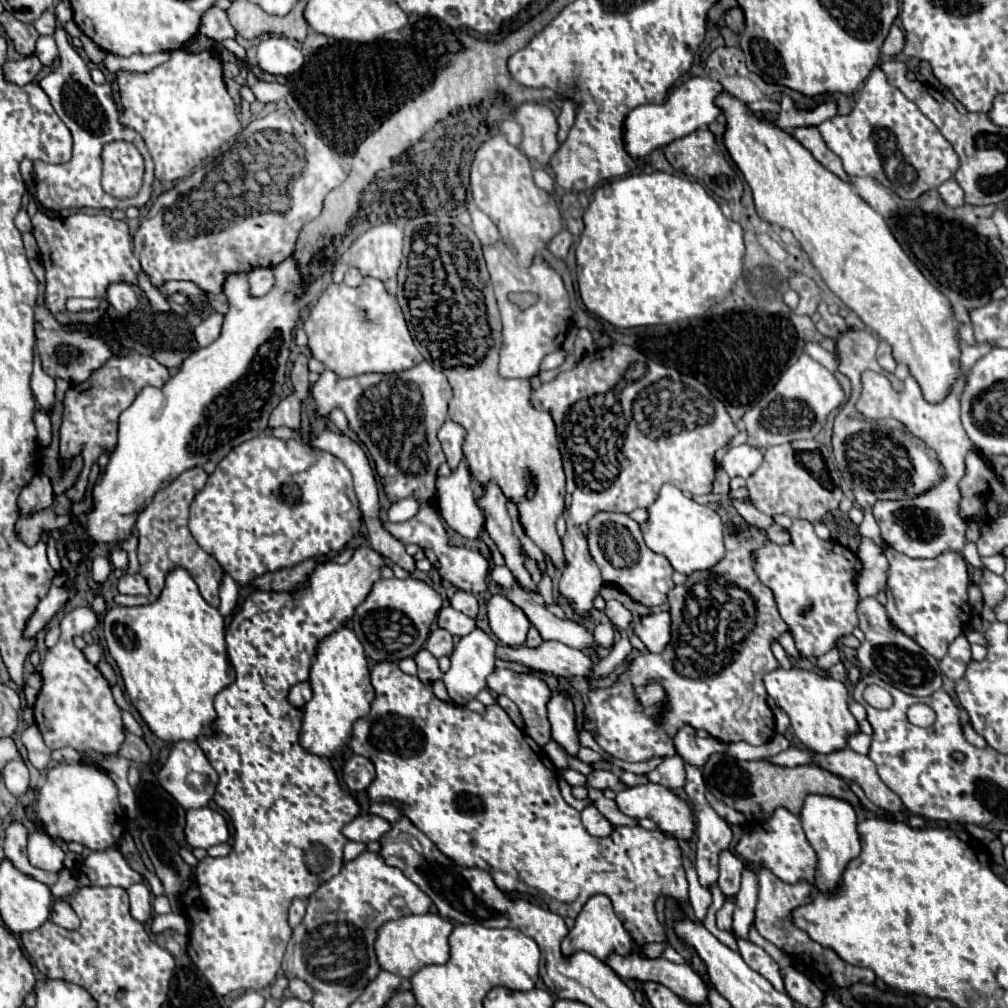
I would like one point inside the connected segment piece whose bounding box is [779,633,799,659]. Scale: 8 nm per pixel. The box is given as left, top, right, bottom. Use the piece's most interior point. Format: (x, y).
(787, 643)

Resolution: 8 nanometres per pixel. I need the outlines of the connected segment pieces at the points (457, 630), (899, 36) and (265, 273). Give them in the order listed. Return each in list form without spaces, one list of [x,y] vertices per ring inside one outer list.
[[[443,607],[439,611],[439,627],[447,629],[451,635],[465,637],[475,629],[475,619],[455,611],[453,607]]]
[[[893,25],[885,43],[883,43],[883,47],[881,47],[881,51],[889,57],[895,57],[903,51],[903,47],[905,47],[905,33],[897,25]]]
[[[257,267],[257,269],[249,271],[251,295],[261,297],[261,295],[269,293],[271,287],[273,287],[273,283],[275,283],[275,277],[273,277],[273,271],[269,267]]]

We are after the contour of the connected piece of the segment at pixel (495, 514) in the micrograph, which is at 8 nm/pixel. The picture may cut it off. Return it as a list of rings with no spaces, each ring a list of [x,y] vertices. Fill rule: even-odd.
[[[489,483],[483,491],[483,497],[477,501],[485,515],[485,529],[493,543],[497,545],[499,553],[505,559],[505,565],[511,569],[517,583],[521,583],[529,591],[539,591],[537,583],[531,579],[529,571],[525,569],[525,553],[521,549],[521,541],[513,533],[511,515],[507,511],[507,499],[495,483]]]

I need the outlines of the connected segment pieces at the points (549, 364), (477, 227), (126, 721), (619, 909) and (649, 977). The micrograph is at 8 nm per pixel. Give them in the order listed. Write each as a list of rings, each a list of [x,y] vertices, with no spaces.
[[[559,349],[551,353],[551,355],[547,355],[547,359],[543,360],[543,364],[541,363],[540,369],[548,370],[548,369],[555,369],[555,367],[559,367],[559,365],[563,363],[566,355],[567,354],[563,349]]]
[[[471,209],[471,219],[473,219],[473,231],[479,237],[481,245],[493,245],[499,241],[499,231],[493,225],[493,221],[479,209]]]
[[[121,711],[121,719],[123,719],[123,725],[131,731],[131,733],[135,733],[135,735],[143,735],[143,731],[141,731],[141,725],[135,721],[135,717],[129,713],[129,711]]]
[[[381,661],[381,663],[377,663],[371,669],[371,685],[375,689],[375,701],[371,703],[369,715],[363,717],[363,719],[359,719],[353,725],[353,735],[351,735],[349,747],[351,747],[353,753],[369,757],[373,761],[375,769],[377,769],[377,777],[375,777],[375,781],[367,789],[367,793],[369,793],[369,797],[373,801],[397,805],[403,811],[403,815],[407,815],[413,821],[413,825],[417,829],[421,829],[435,843],[435,847],[443,855],[447,855],[451,861],[455,861],[461,867],[477,867],[477,869],[489,871],[493,875],[495,885],[501,891],[505,891],[505,893],[527,893],[527,895],[533,895],[535,899],[545,901],[547,907],[553,913],[557,913],[561,917],[567,917],[569,915],[573,919],[579,915],[581,907],[587,903],[587,899],[591,895],[603,893],[603,895],[607,895],[613,901],[613,907],[615,907],[617,917],[621,919],[623,927],[627,929],[627,933],[631,935],[631,939],[633,939],[635,945],[645,945],[645,943],[653,943],[653,941],[663,943],[665,941],[663,923],[657,919],[657,911],[655,911],[657,899],[663,895],[663,897],[675,899],[679,903],[687,903],[689,901],[685,869],[683,869],[683,863],[681,863],[681,851],[679,851],[675,839],[667,839],[661,831],[647,831],[643,827],[615,827],[615,831],[609,837],[603,837],[603,839],[601,837],[591,837],[585,831],[583,823],[581,823],[579,811],[573,809],[571,805],[567,805],[565,799],[561,797],[561,791],[559,791],[559,785],[557,785],[557,777],[555,777],[555,767],[553,767],[551,759],[547,757],[547,753],[543,751],[543,747],[539,747],[533,739],[529,739],[527,733],[521,731],[499,705],[491,705],[491,707],[487,707],[487,711],[483,715],[477,715],[477,713],[469,711],[467,707],[457,707],[457,705],[443,703],[443,701],[439,701],[433,695],[433,691],[431,691],[429,685],[421,683],[419,677],[405,675],[391,661]]]
[[[637,953],[631,957],[611,955],[607,965],[621,979],[639,979],[639,981],[655,981],[669,987],[679,997],[685,997],[693,1005],[703,1005],[707,1001],[707,987],[703,979],[691,969],[689,963],[675,965],[667,959],[647,959]]]

